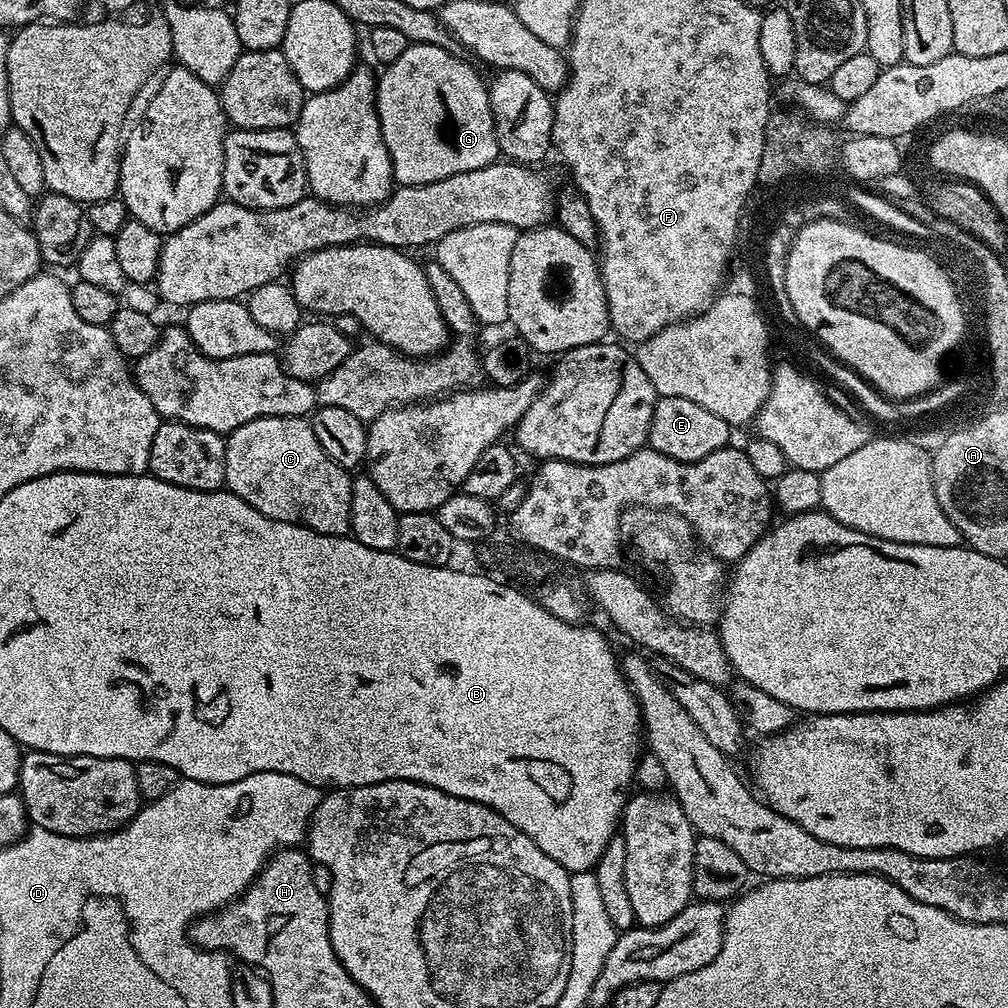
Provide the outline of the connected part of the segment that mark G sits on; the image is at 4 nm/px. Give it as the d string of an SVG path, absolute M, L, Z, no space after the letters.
M409 44L408 49L398 58L398 62L387 65L381 71L384 73L379 73L376 81L376 113L380 119L380 136L386 142L386 150L390 154L390 162L392 163L392 174L397 185L429 184L430 182L438 182L442 178L450 178L454 174L466 174L470 170L478 170L497 163L498 157L501 155L500 147L496 141L494 118L488 101L486 80L484 84L483 78L466 61L459 60L460 58L457 53L447 52L444 48L438 46Z

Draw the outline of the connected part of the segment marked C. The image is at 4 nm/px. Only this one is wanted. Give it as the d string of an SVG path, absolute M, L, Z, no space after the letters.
M267 416L246 422L246 426L238 426L227 433L224 453L227 491L266 514L266 518L303 524L327 536L349 535L353 477L322 450L307 419Z

